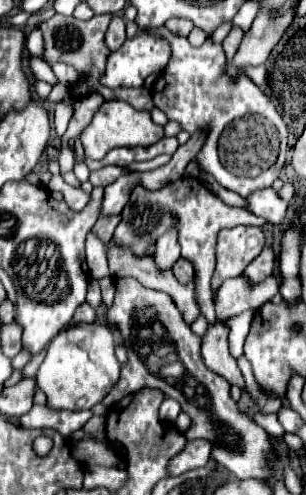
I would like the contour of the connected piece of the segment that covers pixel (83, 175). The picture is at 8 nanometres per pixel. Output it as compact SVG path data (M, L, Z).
M77 143L75 145L77 147L77 151L75 151L75 175L77 175L77 179L79 181L87 181L89 179L89 169L87 169L87 165L85 165L85 161L83 161L83 147Z

